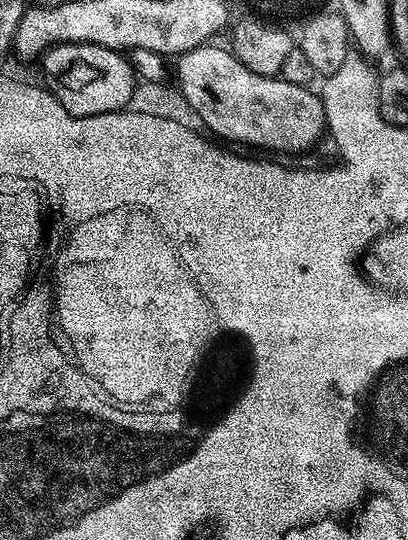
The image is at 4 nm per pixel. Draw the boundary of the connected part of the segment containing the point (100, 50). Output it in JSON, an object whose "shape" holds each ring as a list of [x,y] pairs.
{"shape":[[[56,44],[44,53],[42,63],[47,87],[56,101],[75,116],[125,111],[138,83],[127,55],[97,44]]]}

